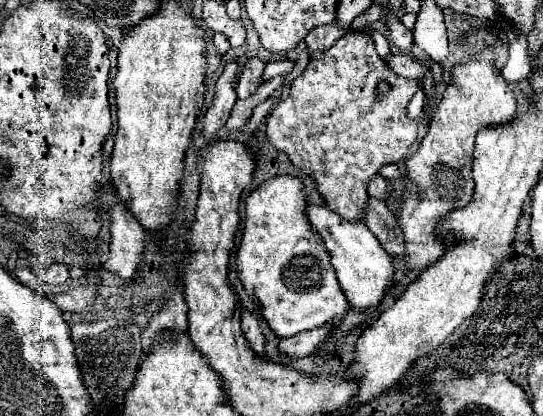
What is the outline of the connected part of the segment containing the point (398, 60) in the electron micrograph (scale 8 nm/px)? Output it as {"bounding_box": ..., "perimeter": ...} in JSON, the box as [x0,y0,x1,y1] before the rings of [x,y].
{"bounding_box":[388,52,430,80],"perimeter":[[[396,52],[392,54],[388,60],[388,66],[392,66],[392,70],[404,78],[414,78],[414,80],[424,80],[426,74],[430,72],[424,64],[420,64],[414,56],[410,54],[402,54],[402,52]]]}

